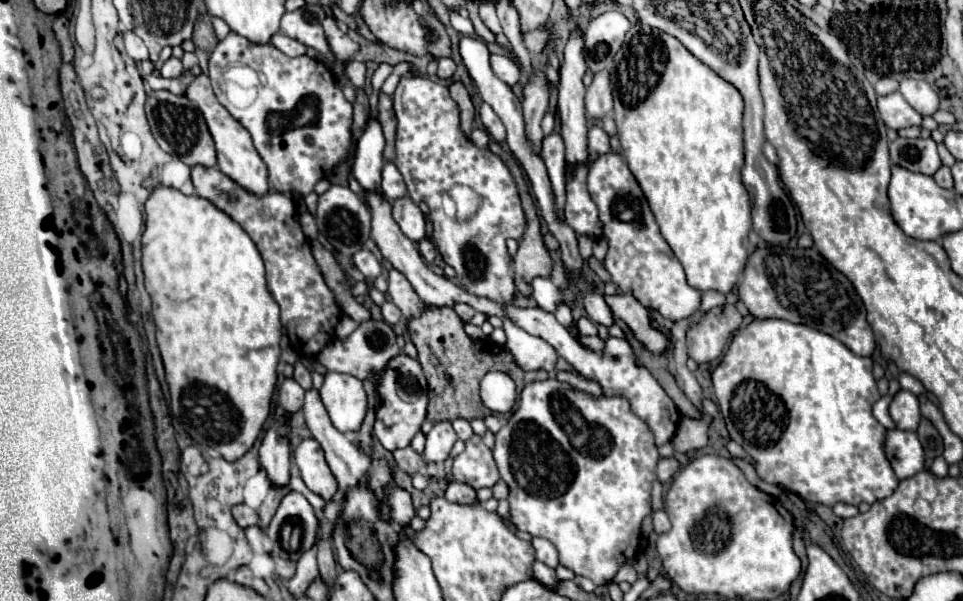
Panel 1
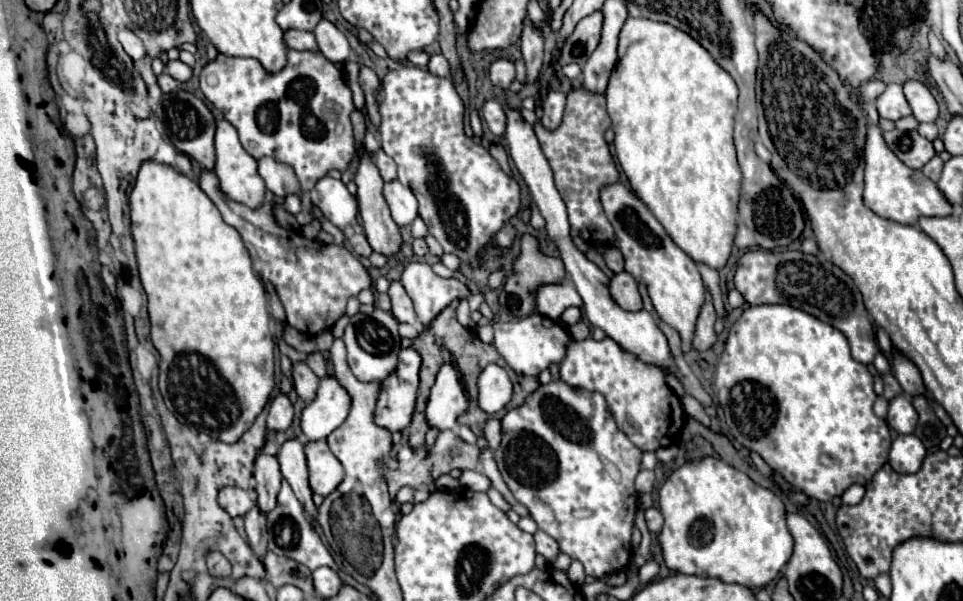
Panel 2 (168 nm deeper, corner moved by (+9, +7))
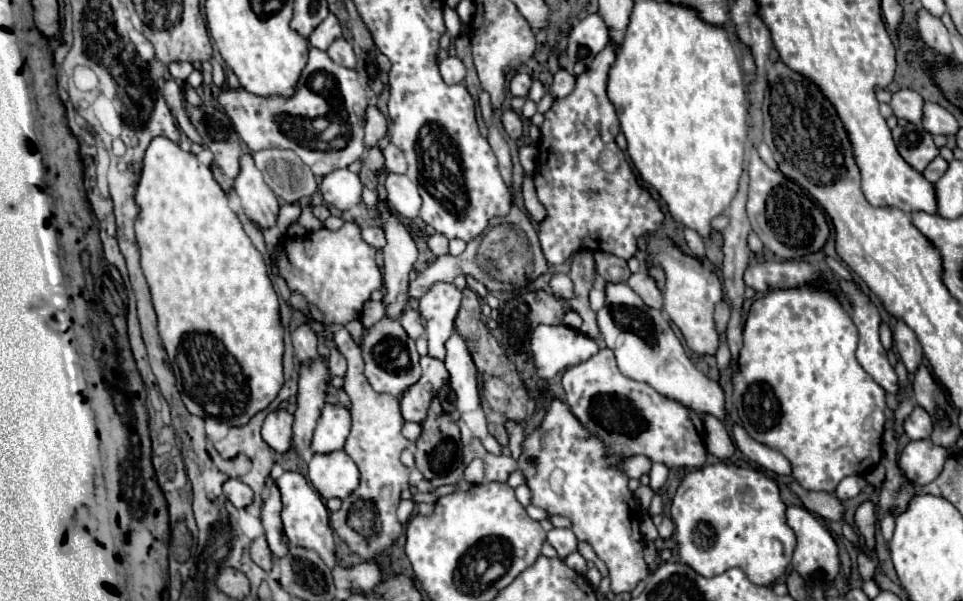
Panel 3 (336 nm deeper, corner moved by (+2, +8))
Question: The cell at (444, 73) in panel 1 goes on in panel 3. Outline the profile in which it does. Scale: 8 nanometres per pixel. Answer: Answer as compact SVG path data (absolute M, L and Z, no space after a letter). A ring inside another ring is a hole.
M449 56L449 58L441 60L439 62L439 70L441 70L441 76L443 76L443 80L447 84L459 84L465 78L465 66L455 56Z

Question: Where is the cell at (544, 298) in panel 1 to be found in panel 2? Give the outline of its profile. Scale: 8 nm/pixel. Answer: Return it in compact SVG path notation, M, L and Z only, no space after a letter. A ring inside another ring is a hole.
M560 281L560 283L550 283L540 287L536 295L536 307L540 315L546 315L550 319L558 319L566 307L582 307L582 299L574 285L570 281Z

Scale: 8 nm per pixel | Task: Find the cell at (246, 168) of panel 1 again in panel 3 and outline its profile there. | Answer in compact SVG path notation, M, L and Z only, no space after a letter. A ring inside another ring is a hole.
M243 154L241 158L241 174L235 178L235 192L241 198L243 212L259 230L275 226L279 202L263 182L263 176L249 154Z

